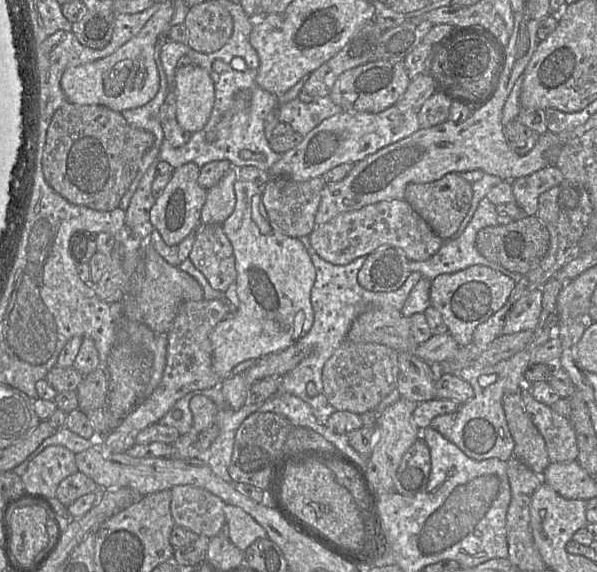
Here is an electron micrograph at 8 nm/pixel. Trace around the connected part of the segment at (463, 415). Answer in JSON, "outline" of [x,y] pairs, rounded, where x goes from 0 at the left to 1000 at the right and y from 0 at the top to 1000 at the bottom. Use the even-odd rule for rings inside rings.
{"outline":[[[925,484],[908,502],[908,544],[899,572],[893,579],[889,598],[859,624],[827,638],[796,642],[781,640],[760,656],[786,668],[794,692],[757,722],[742,724],[724,733],[720,747],[735,755],[749,769],[762,776],[777,794],[794,804],[834,801],[849,808],[859,799],[861,771],[851,750],[841,710],[846,687],[869,687],[879,677],[876,671],[878,649],[891,636],[896,614],[930,587],[936,565],[933,519],[948,491]]]}

